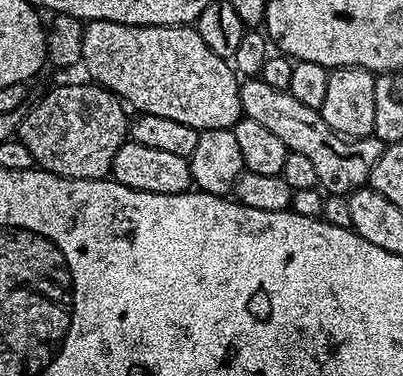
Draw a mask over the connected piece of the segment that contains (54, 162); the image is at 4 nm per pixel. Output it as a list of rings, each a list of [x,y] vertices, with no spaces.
[[[87,84],[60,85],[50,90],[28,114],[21,116],[18,126],[18,140],[34,155],[39,168],[75,181],[107,178],[118,147],[129,140],[130,113],[125,102],[108,89]]]

